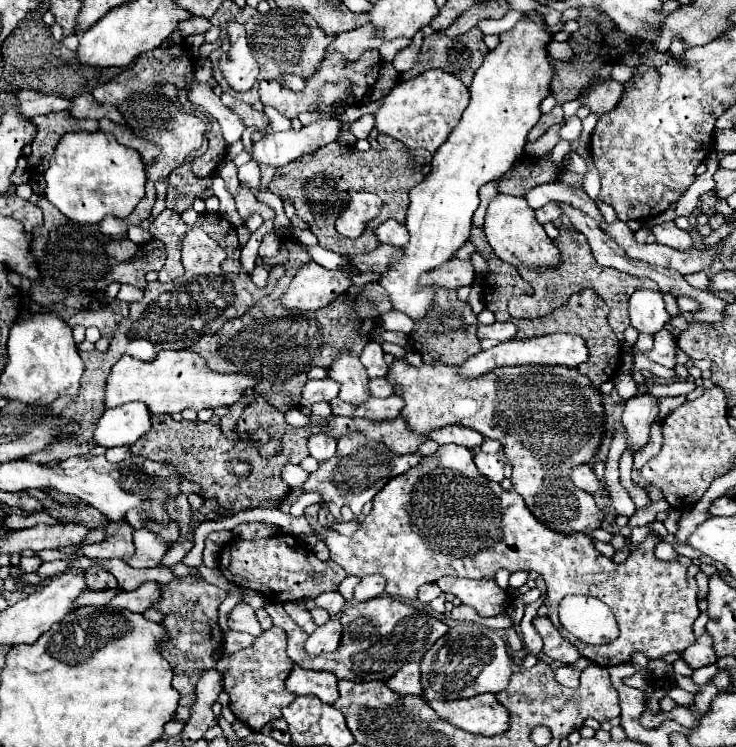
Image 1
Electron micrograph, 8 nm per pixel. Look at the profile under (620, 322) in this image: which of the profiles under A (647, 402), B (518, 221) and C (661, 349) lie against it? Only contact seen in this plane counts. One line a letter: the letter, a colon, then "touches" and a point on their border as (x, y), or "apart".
A: apart
B: touches (547, 269)
C: apart

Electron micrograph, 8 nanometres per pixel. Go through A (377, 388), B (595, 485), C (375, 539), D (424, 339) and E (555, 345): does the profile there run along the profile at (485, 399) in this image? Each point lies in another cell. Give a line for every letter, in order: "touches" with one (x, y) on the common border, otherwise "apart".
A: touches (391, 385)
B: touches (573, 481)
C: touches (542, 522)
D: touches (441, 362)
E: touches (514, 365)

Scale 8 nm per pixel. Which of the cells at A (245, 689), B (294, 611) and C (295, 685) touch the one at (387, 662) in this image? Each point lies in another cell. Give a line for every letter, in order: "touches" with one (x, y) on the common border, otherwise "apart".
A: touches (286, 642)
B: touches (294, 620)
C: touches (316, 670)

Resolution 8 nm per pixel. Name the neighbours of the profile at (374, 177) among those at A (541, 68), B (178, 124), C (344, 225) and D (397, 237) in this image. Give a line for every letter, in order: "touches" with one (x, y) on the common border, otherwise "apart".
A: touches (408, 199)
B: apart
C: touches (347, 203)
D: touches (395, 220)

